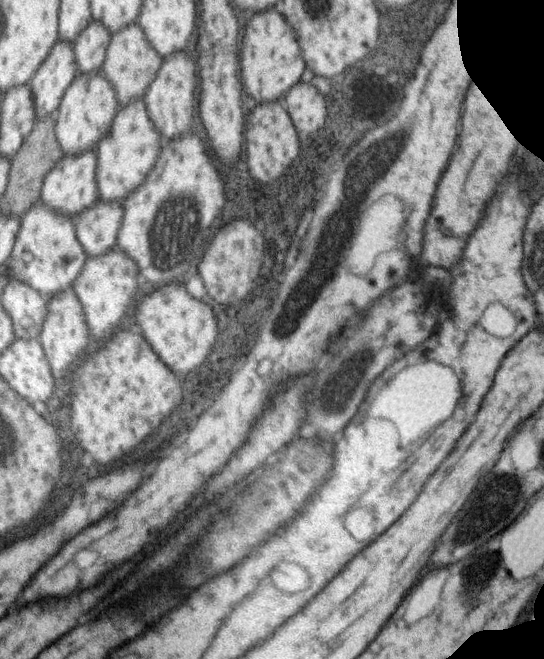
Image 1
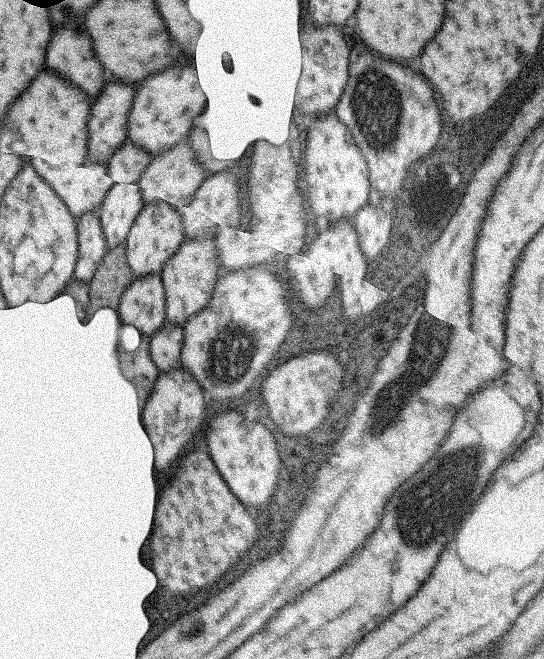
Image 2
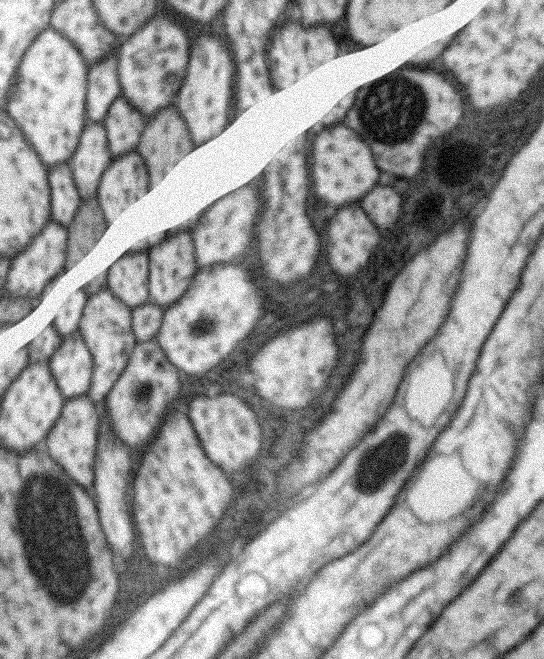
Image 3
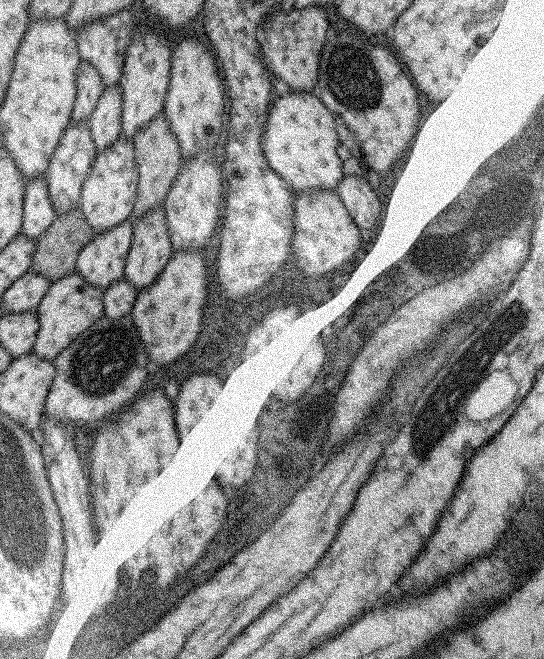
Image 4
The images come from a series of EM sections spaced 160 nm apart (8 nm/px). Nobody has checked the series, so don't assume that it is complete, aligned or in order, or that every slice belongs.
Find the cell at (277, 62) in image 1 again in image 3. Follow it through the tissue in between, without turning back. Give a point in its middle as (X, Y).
(345, 171)

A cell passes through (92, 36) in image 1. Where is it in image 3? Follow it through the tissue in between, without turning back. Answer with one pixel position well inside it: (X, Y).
(122, 124)

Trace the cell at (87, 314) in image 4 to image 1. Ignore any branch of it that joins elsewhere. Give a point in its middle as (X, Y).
(45, 258)

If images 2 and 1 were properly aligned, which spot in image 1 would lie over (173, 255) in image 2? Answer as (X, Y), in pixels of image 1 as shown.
(103, 153)

